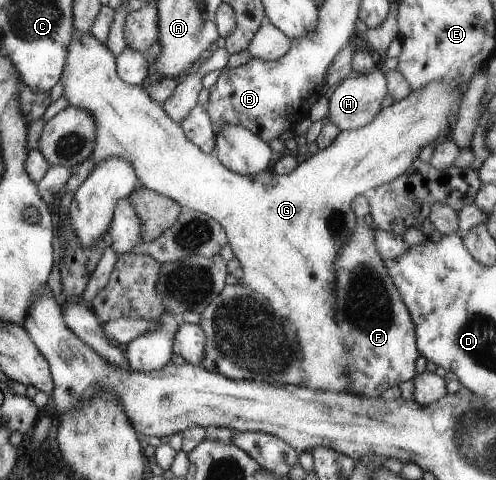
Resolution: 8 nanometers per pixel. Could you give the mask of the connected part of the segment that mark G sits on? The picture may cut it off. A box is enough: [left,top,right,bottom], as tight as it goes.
[61,31,462,391]

